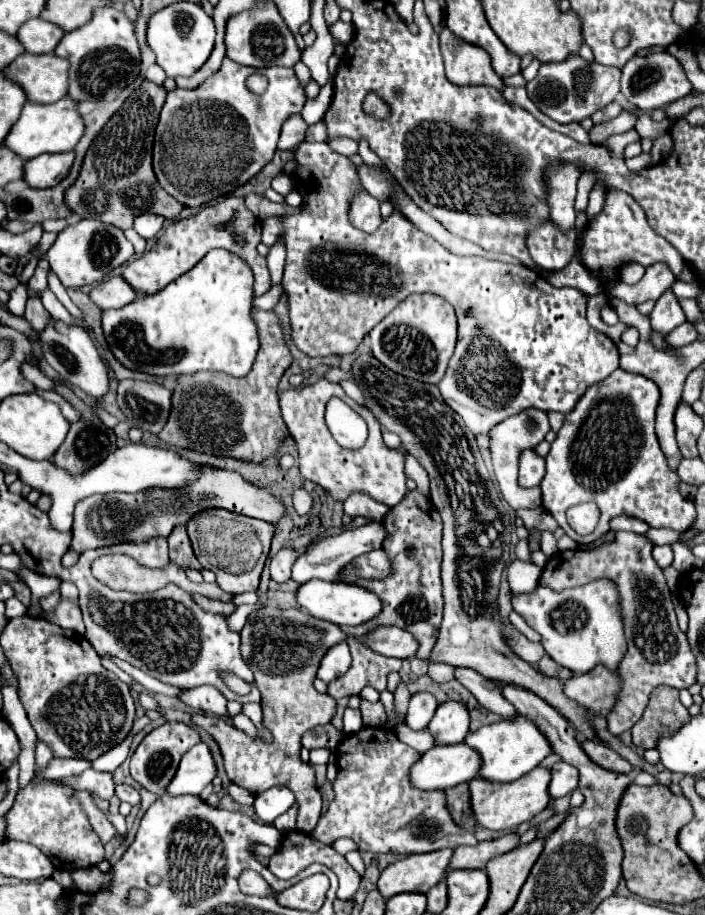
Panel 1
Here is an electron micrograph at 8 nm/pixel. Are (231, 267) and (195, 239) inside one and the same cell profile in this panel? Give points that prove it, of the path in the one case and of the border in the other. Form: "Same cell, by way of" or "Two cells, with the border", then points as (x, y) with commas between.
Two cells, with the border (190, 270), (203, 259), (207, 252), (214, 249), (224, 249), (226, 253), (234, 254), (238, 256), (238, 259), (248, 264), (254, 276), (254, 284)

